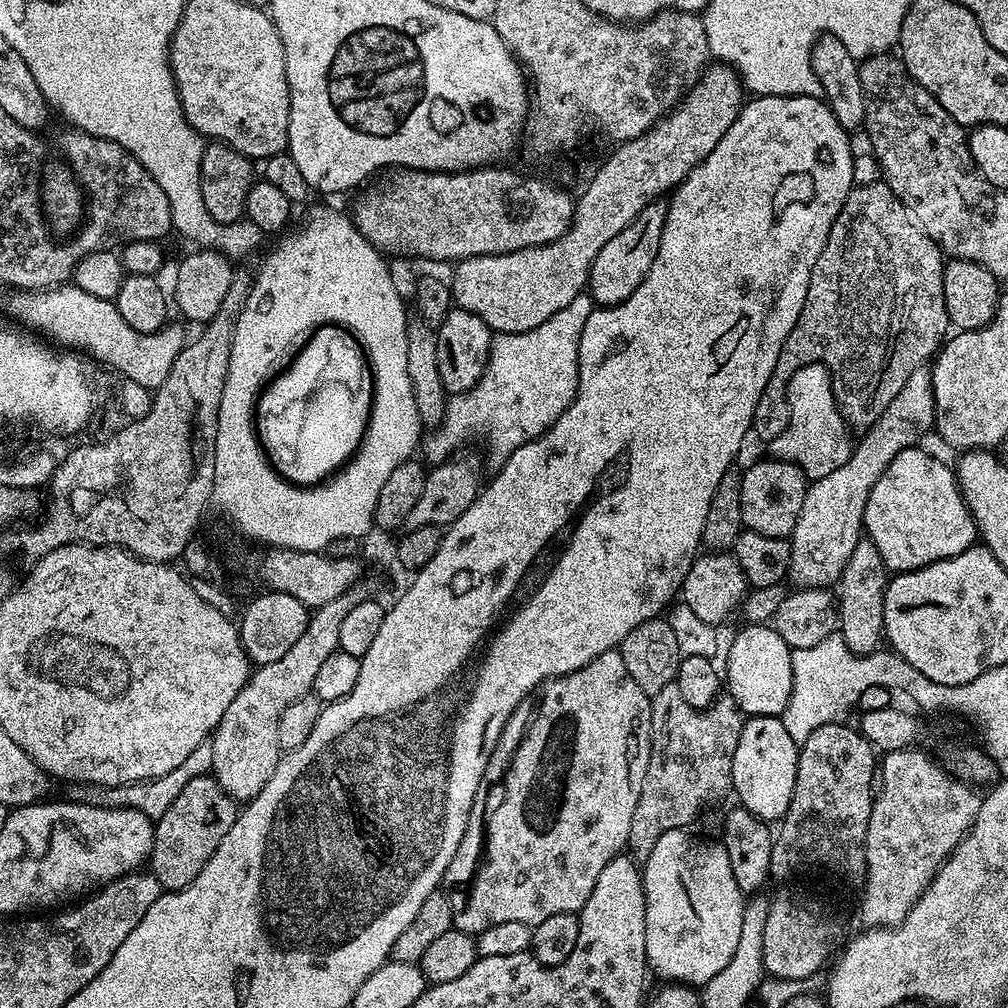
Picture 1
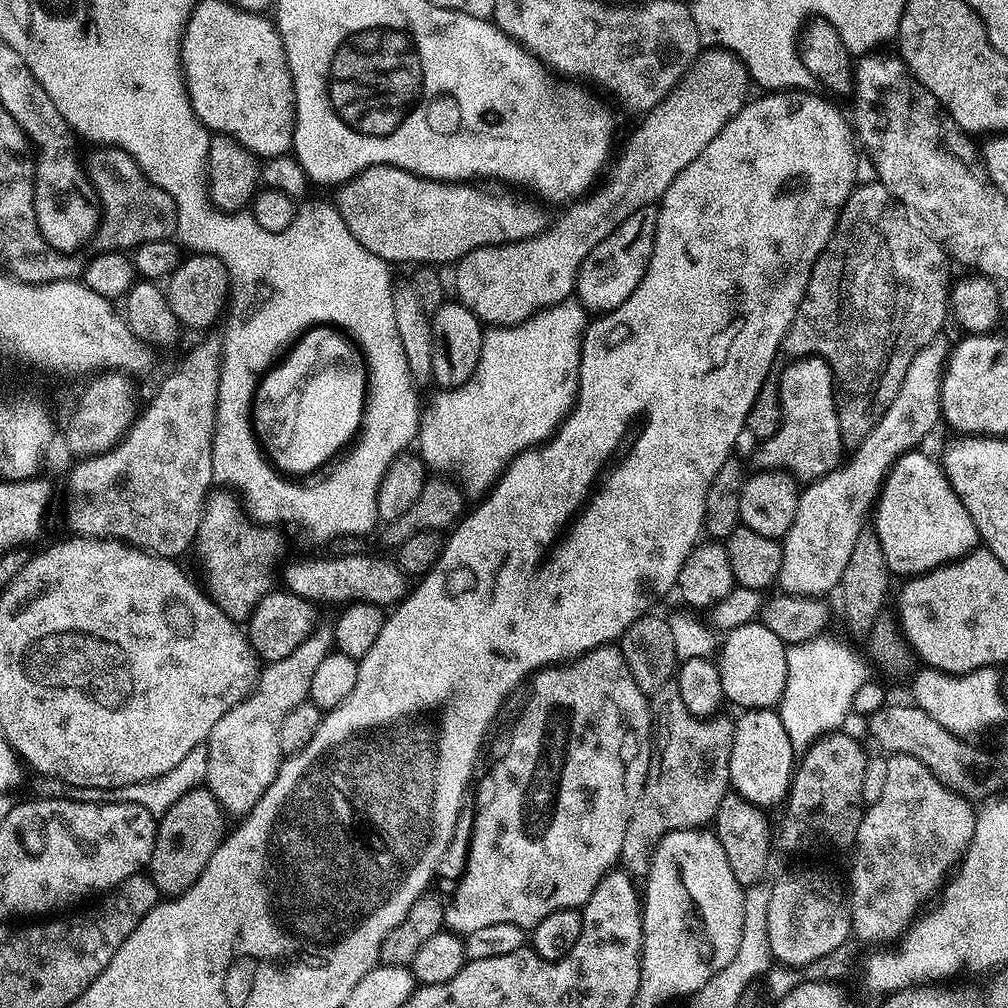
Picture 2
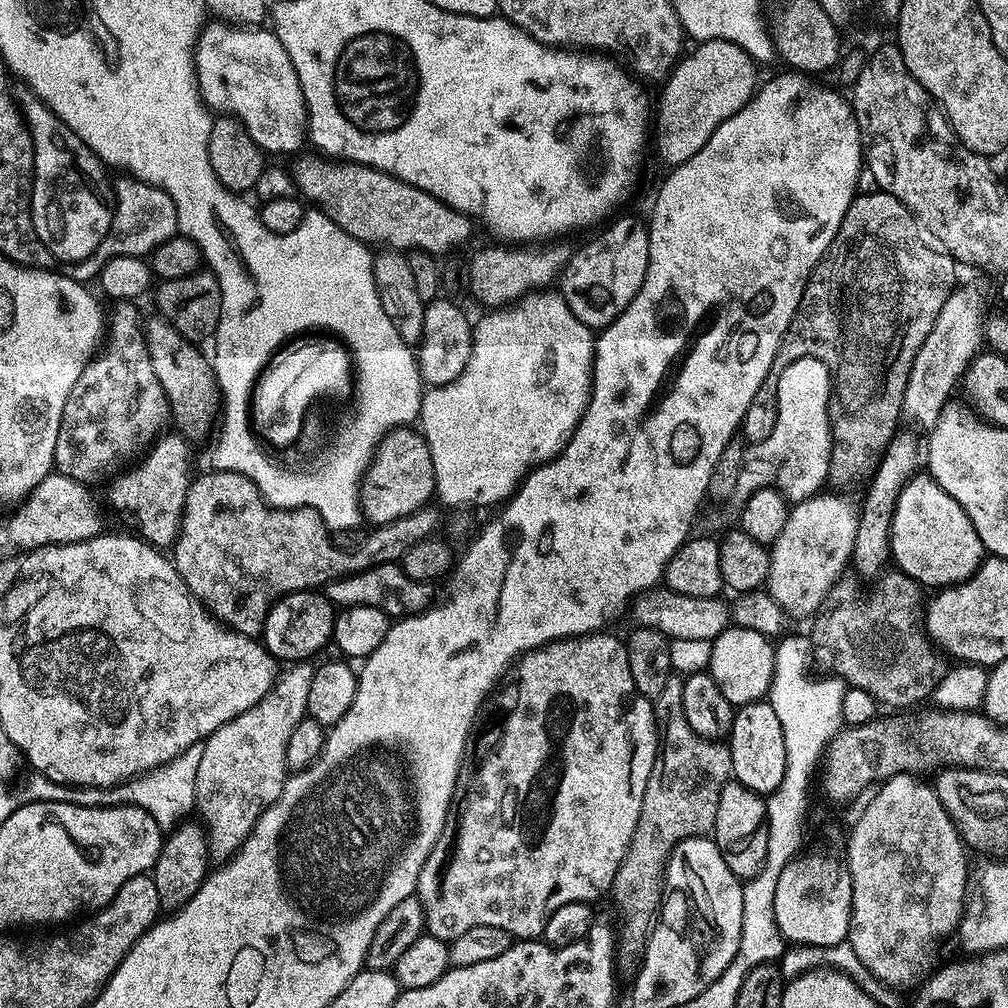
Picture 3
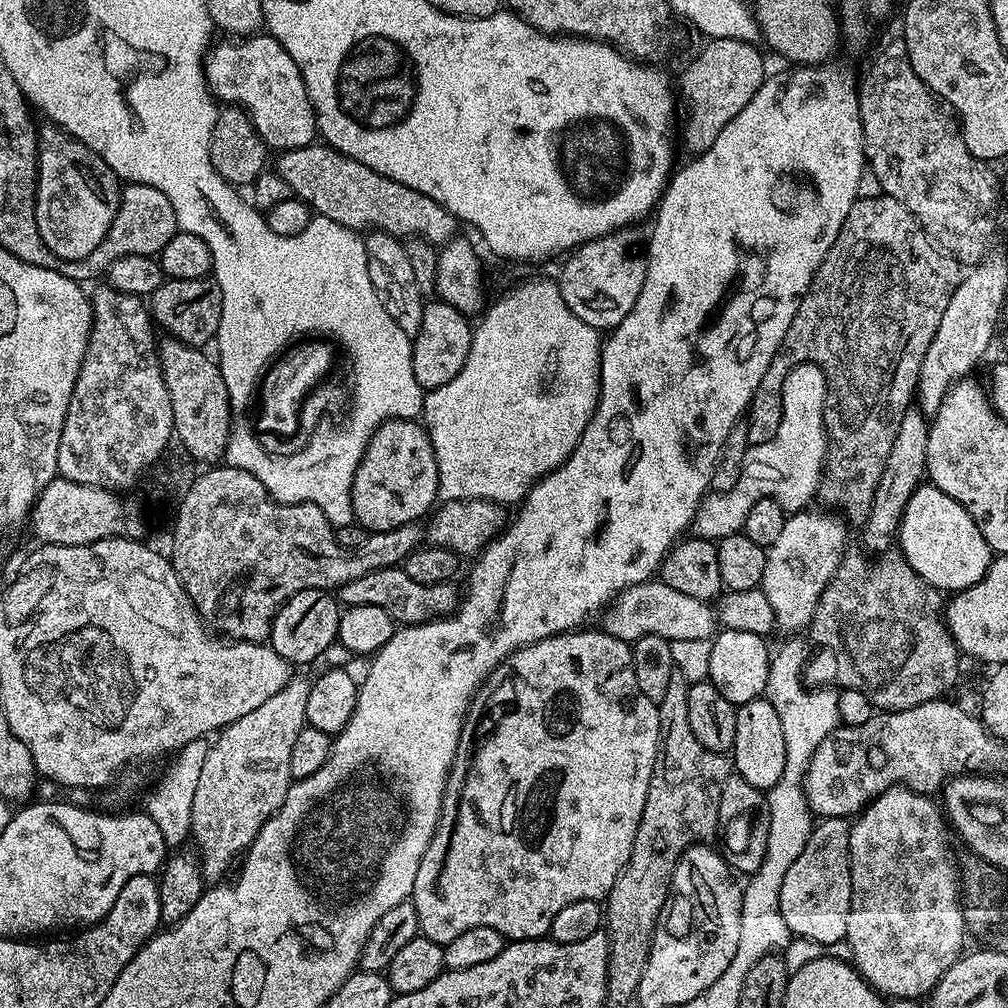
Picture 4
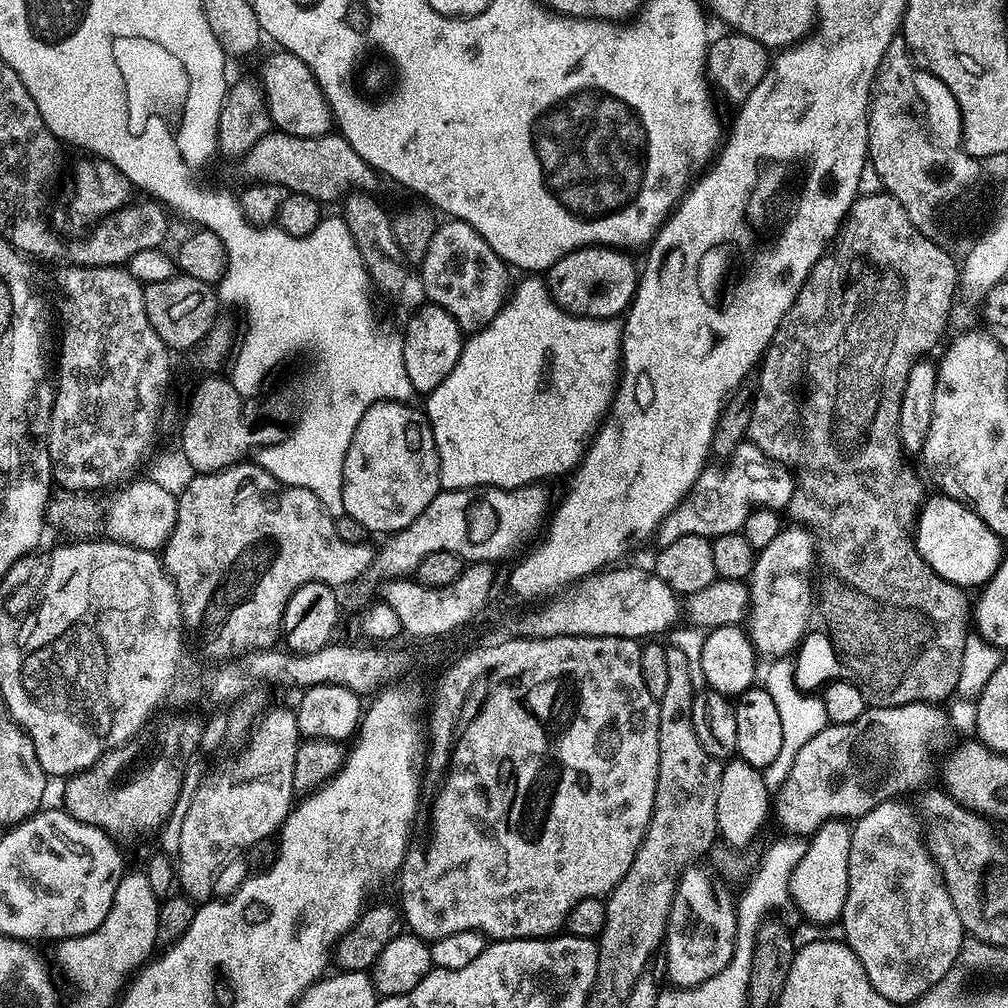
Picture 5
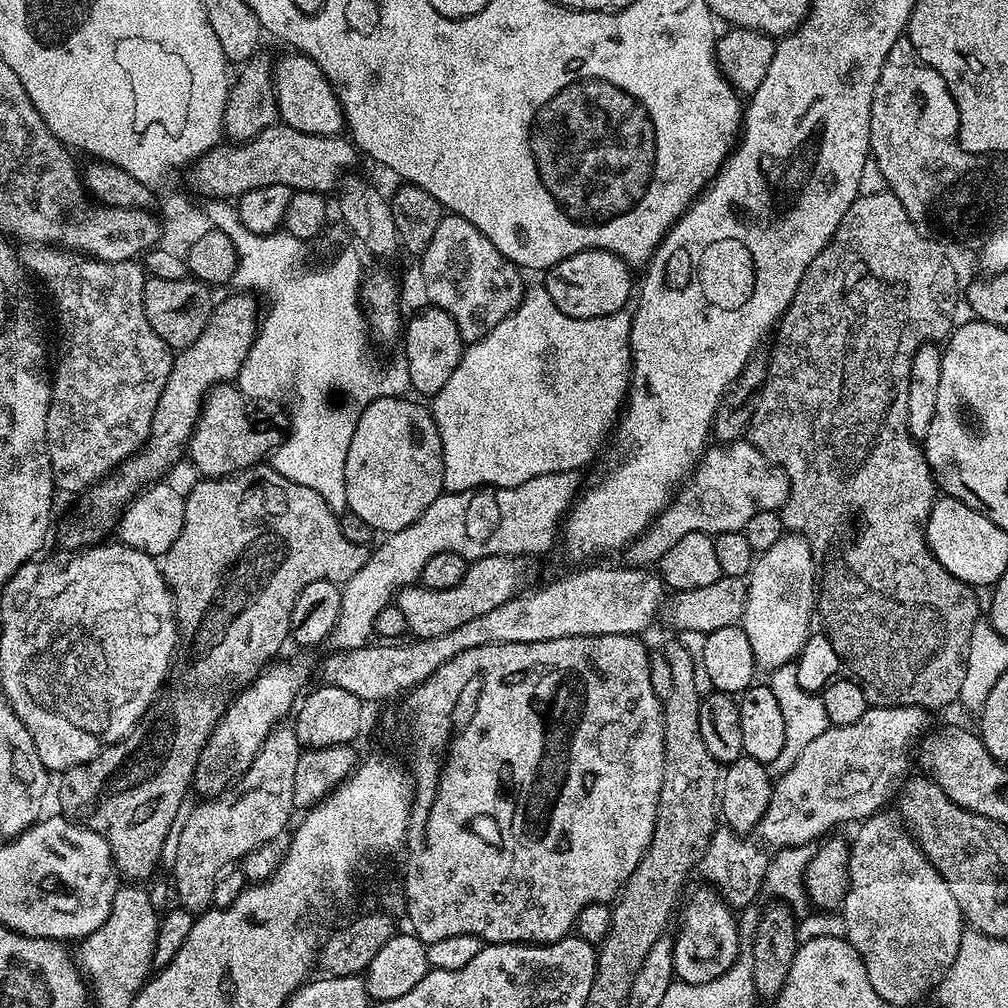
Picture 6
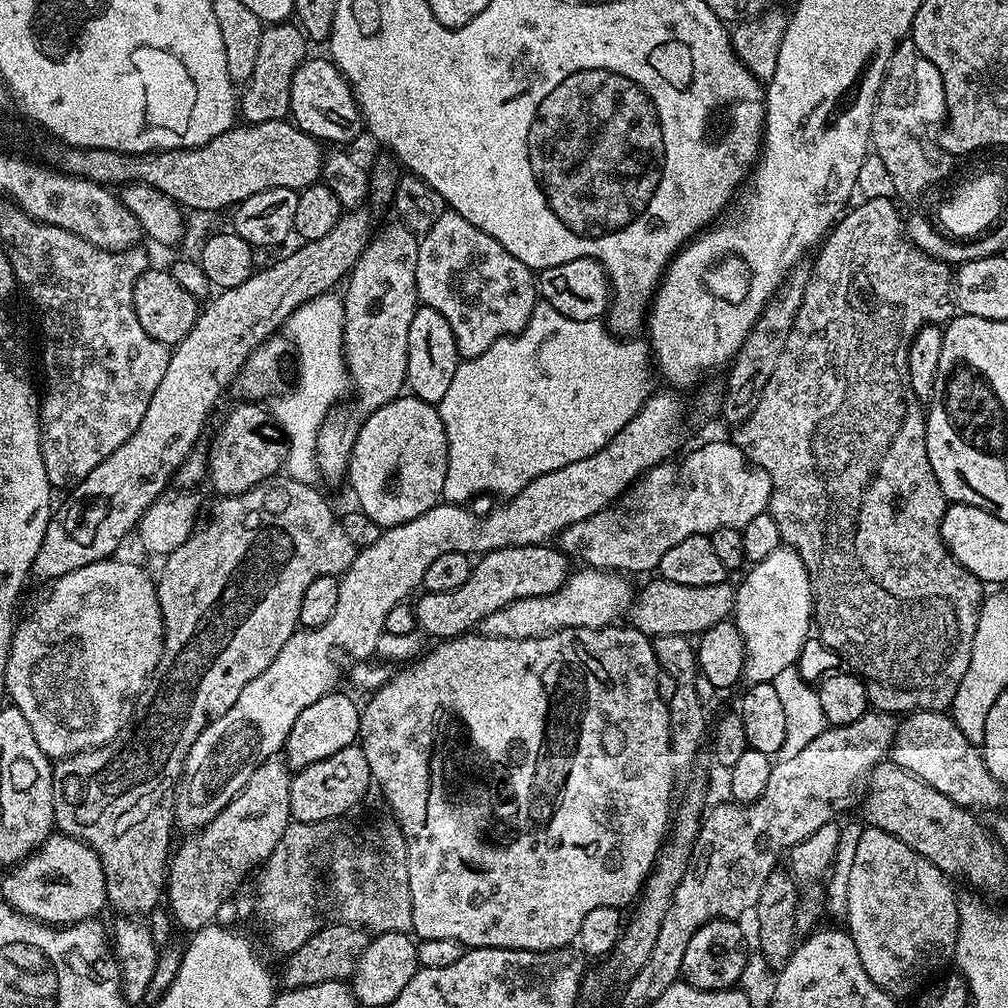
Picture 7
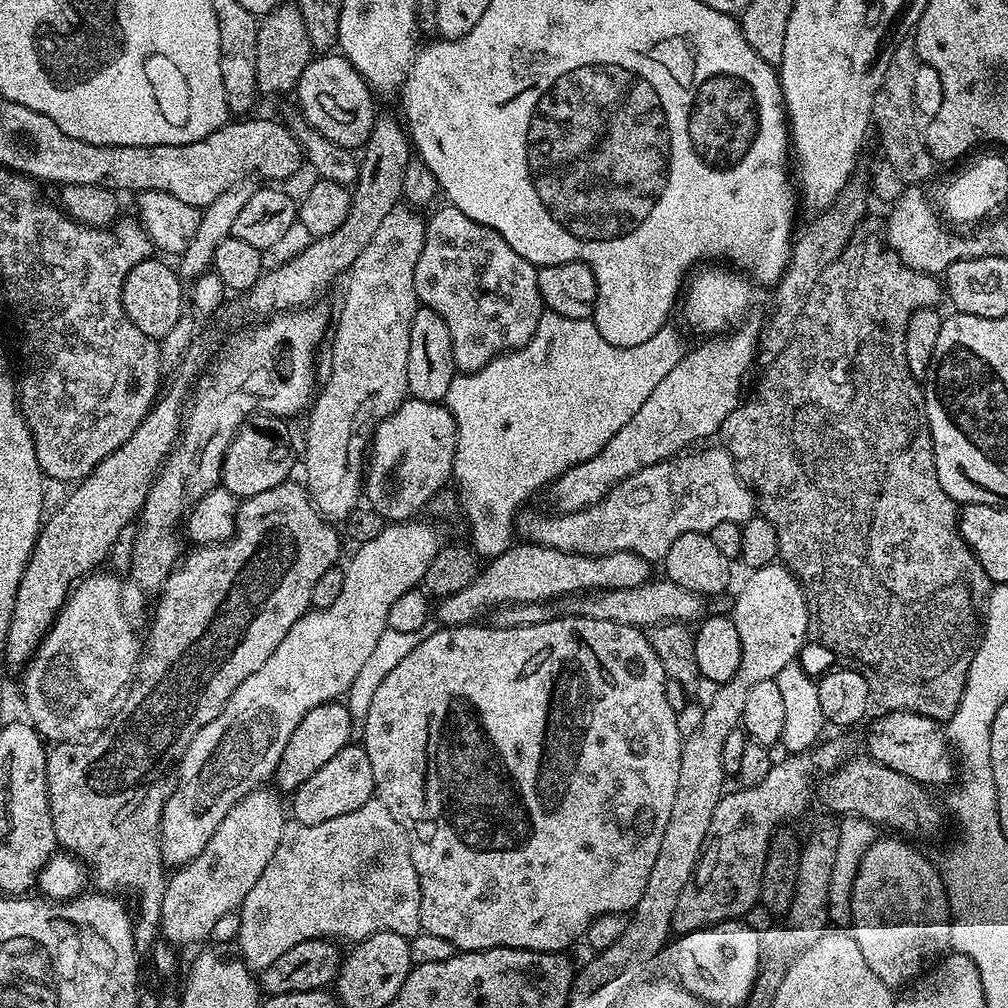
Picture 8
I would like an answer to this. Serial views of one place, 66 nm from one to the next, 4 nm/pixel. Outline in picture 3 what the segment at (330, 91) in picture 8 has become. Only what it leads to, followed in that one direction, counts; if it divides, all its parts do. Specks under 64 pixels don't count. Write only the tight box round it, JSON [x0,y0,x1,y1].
[194,22,308,153]

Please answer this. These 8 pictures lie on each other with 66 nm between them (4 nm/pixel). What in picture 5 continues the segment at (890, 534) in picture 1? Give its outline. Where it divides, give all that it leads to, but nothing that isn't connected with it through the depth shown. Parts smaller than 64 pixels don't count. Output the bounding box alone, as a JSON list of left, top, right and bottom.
[914,494,1001,590]

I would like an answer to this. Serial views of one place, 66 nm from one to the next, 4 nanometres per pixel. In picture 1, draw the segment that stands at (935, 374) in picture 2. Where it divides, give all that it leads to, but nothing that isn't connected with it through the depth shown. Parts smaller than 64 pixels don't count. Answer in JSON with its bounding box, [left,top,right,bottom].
[788,367,936,588]

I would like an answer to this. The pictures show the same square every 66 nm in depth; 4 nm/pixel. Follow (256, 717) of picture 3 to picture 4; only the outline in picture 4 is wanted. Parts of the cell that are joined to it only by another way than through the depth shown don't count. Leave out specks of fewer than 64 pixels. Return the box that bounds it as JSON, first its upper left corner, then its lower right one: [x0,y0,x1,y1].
[190,679,308,881]

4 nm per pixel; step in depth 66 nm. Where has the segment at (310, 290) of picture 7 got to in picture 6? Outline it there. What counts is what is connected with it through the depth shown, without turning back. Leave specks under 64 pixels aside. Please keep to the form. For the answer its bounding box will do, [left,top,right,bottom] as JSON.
[64,294,258,550]

